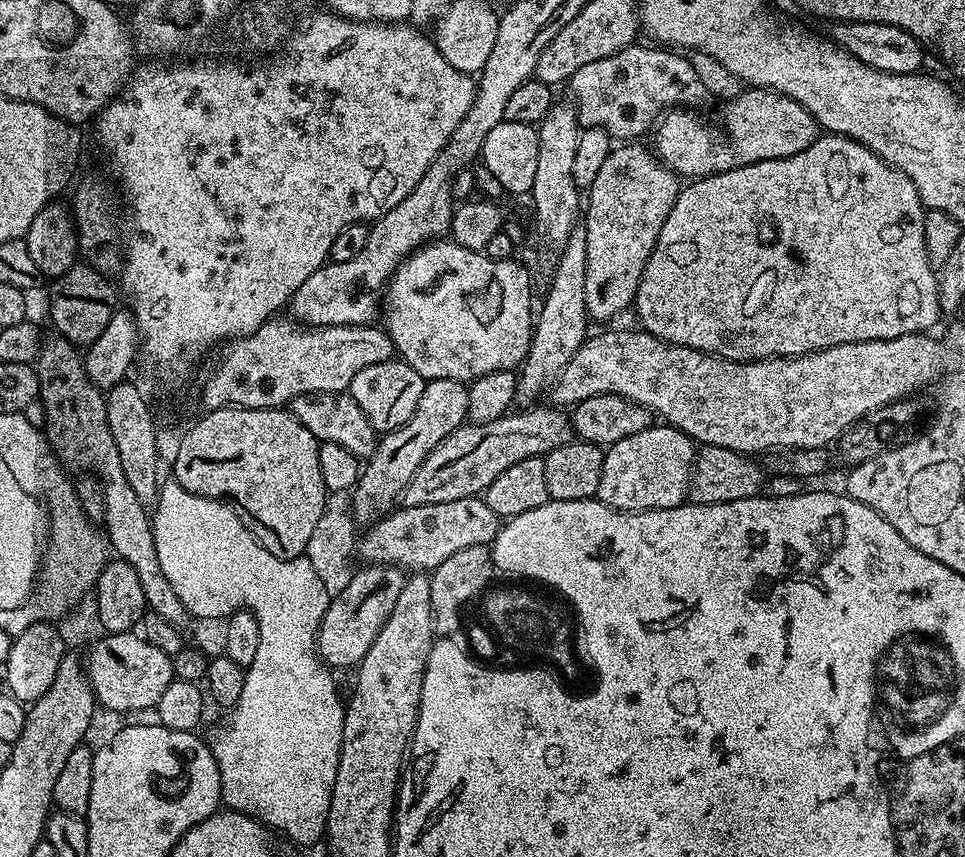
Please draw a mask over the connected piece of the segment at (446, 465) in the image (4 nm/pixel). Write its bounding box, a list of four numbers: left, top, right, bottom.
[402,406,574,508]

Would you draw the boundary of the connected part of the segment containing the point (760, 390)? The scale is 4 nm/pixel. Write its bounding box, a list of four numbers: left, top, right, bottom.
[551,330,945,454]

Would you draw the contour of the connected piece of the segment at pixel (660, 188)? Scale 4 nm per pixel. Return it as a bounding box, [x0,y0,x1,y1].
[582,142,682,322]

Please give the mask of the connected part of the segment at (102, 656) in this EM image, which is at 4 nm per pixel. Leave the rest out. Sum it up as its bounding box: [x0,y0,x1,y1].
[86,631,172,712]

